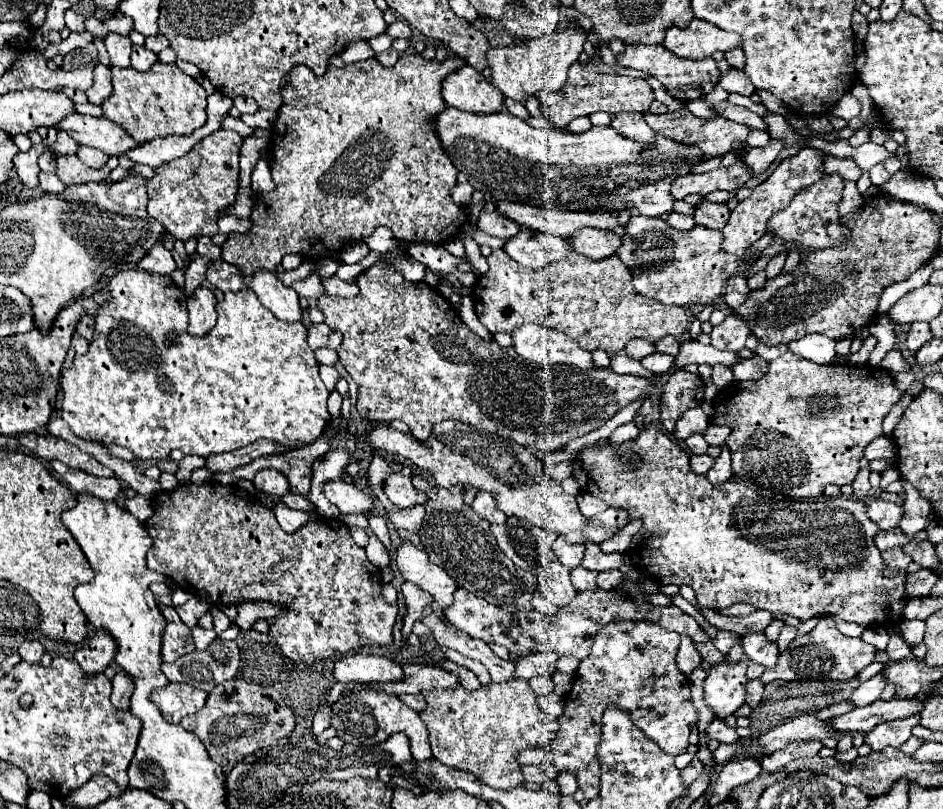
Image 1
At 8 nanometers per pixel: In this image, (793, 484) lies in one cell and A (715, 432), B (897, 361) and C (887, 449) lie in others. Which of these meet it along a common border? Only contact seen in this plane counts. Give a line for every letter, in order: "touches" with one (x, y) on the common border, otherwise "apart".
A: touches (727, 426)
B: touches (886, 370)
C: touches (869, 443)

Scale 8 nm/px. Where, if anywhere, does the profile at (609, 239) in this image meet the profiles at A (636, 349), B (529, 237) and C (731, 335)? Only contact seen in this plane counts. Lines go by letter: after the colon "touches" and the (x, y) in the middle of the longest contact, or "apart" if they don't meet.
A: apart
B: touches (571, 244)
C: apart

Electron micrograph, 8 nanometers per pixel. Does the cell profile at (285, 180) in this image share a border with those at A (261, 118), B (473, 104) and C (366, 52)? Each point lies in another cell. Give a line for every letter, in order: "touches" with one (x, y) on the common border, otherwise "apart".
A: touches (274, 120)
B: touches (443, 81)
C: touches (360, 60)

